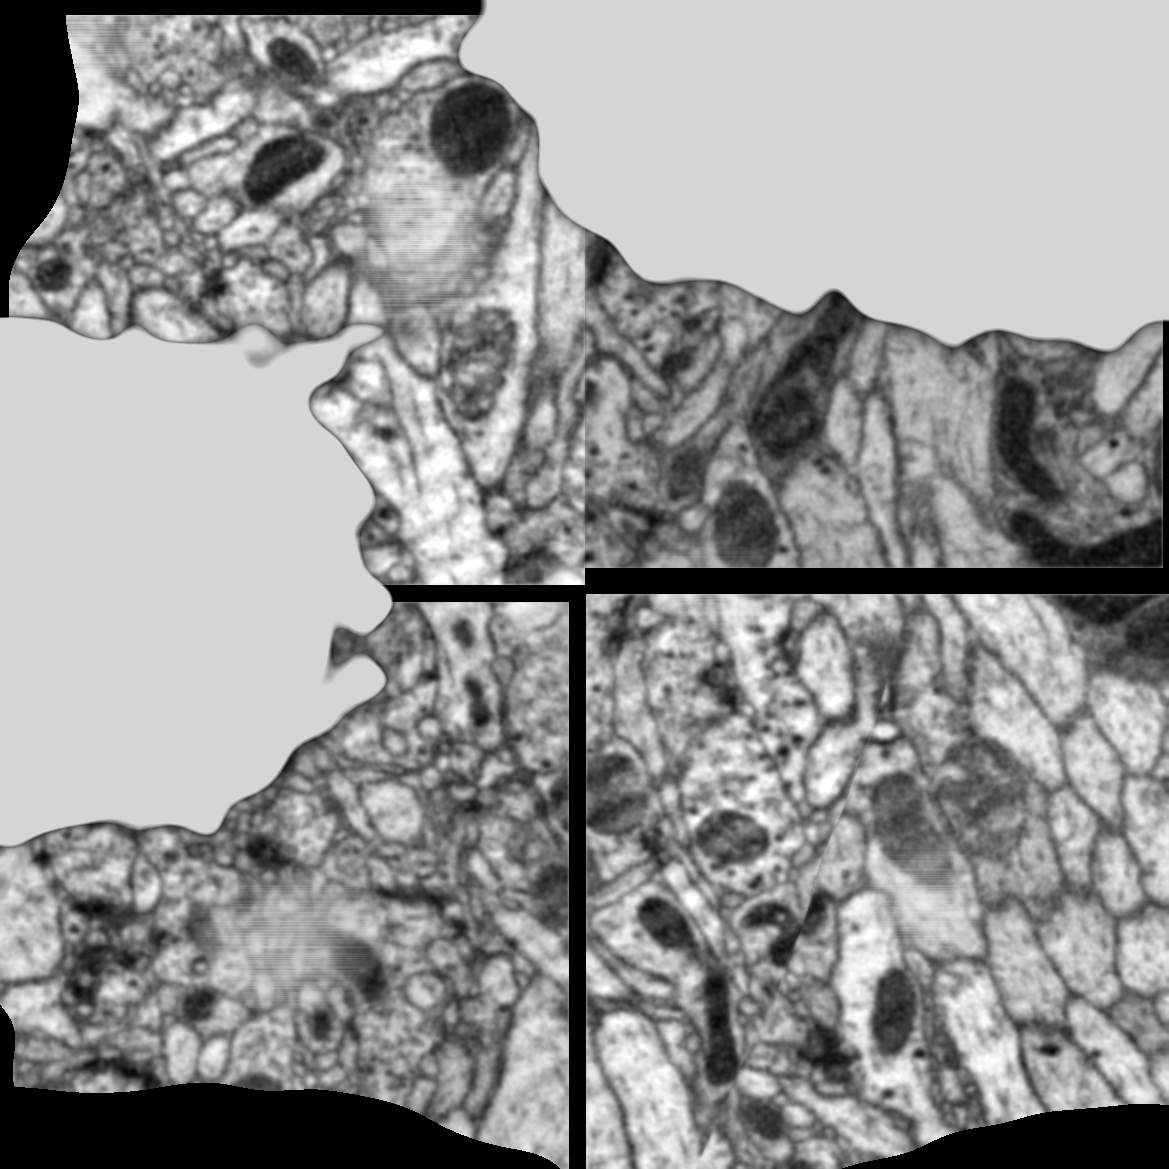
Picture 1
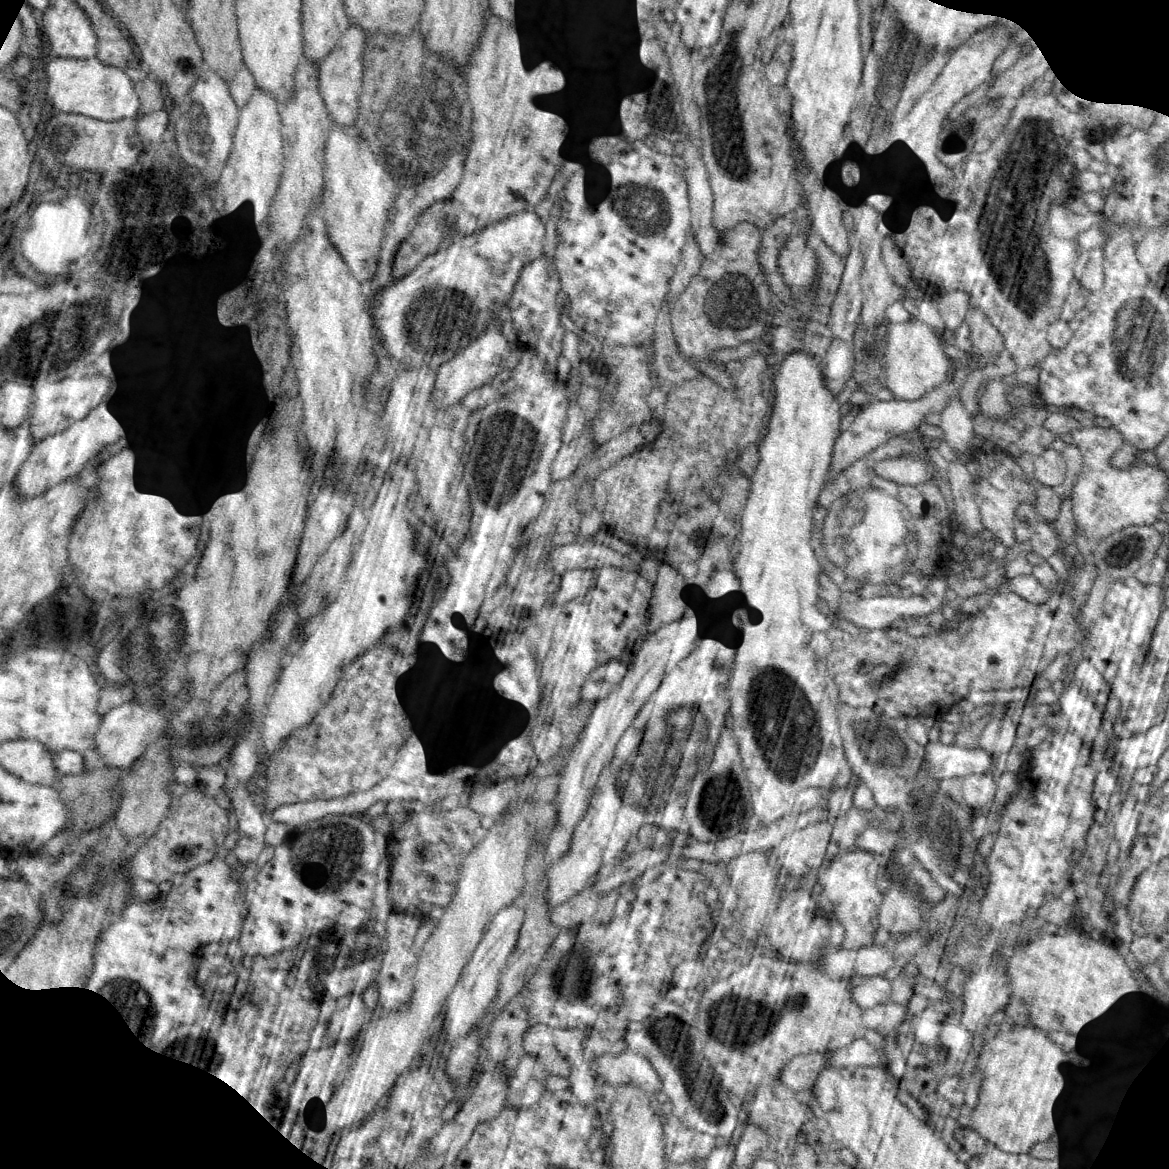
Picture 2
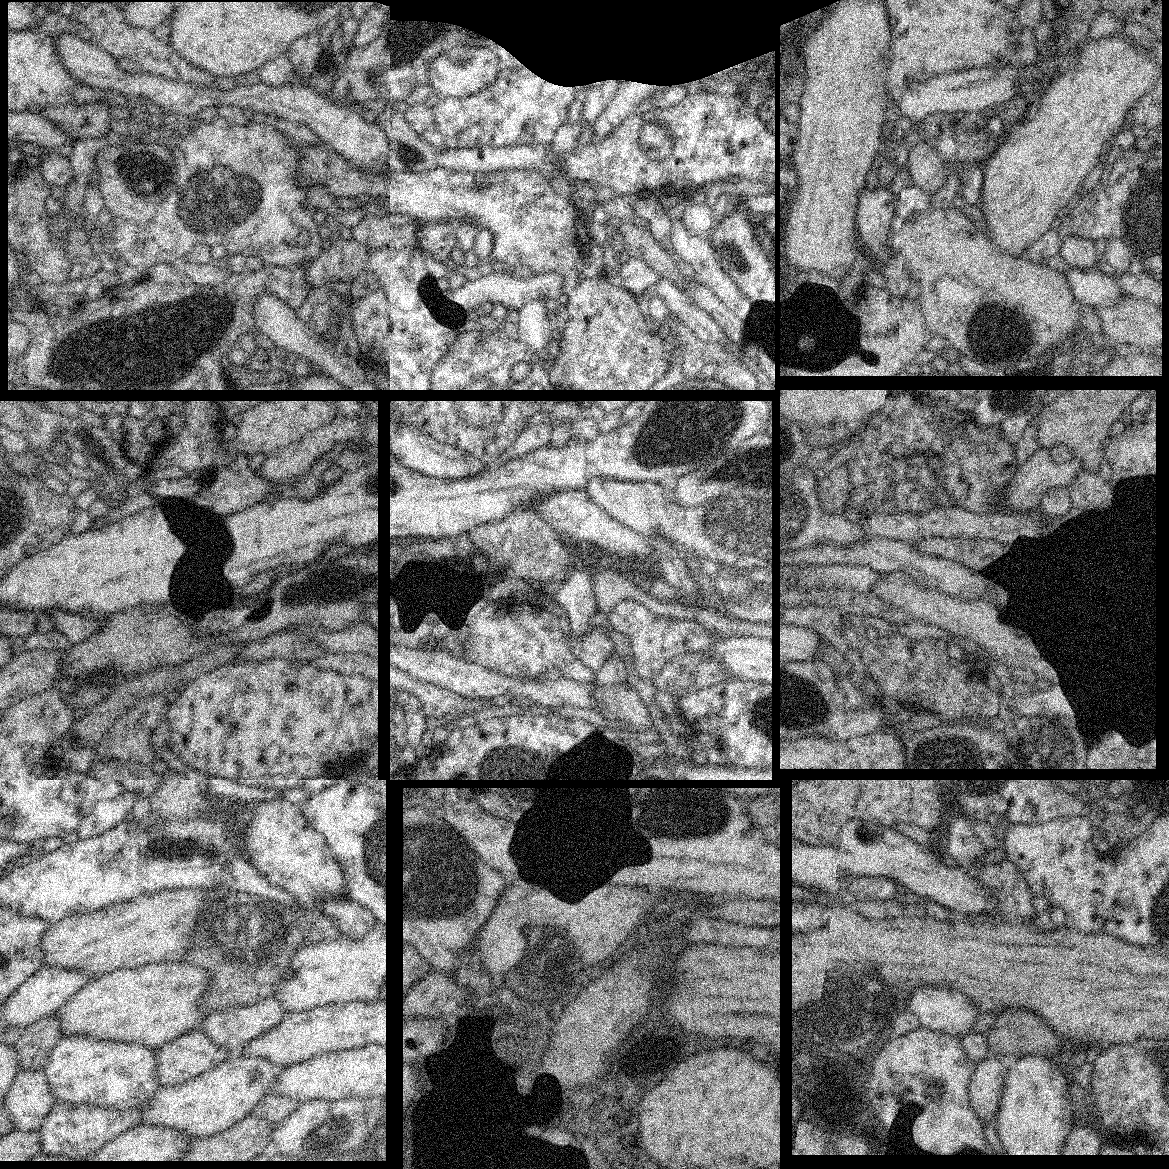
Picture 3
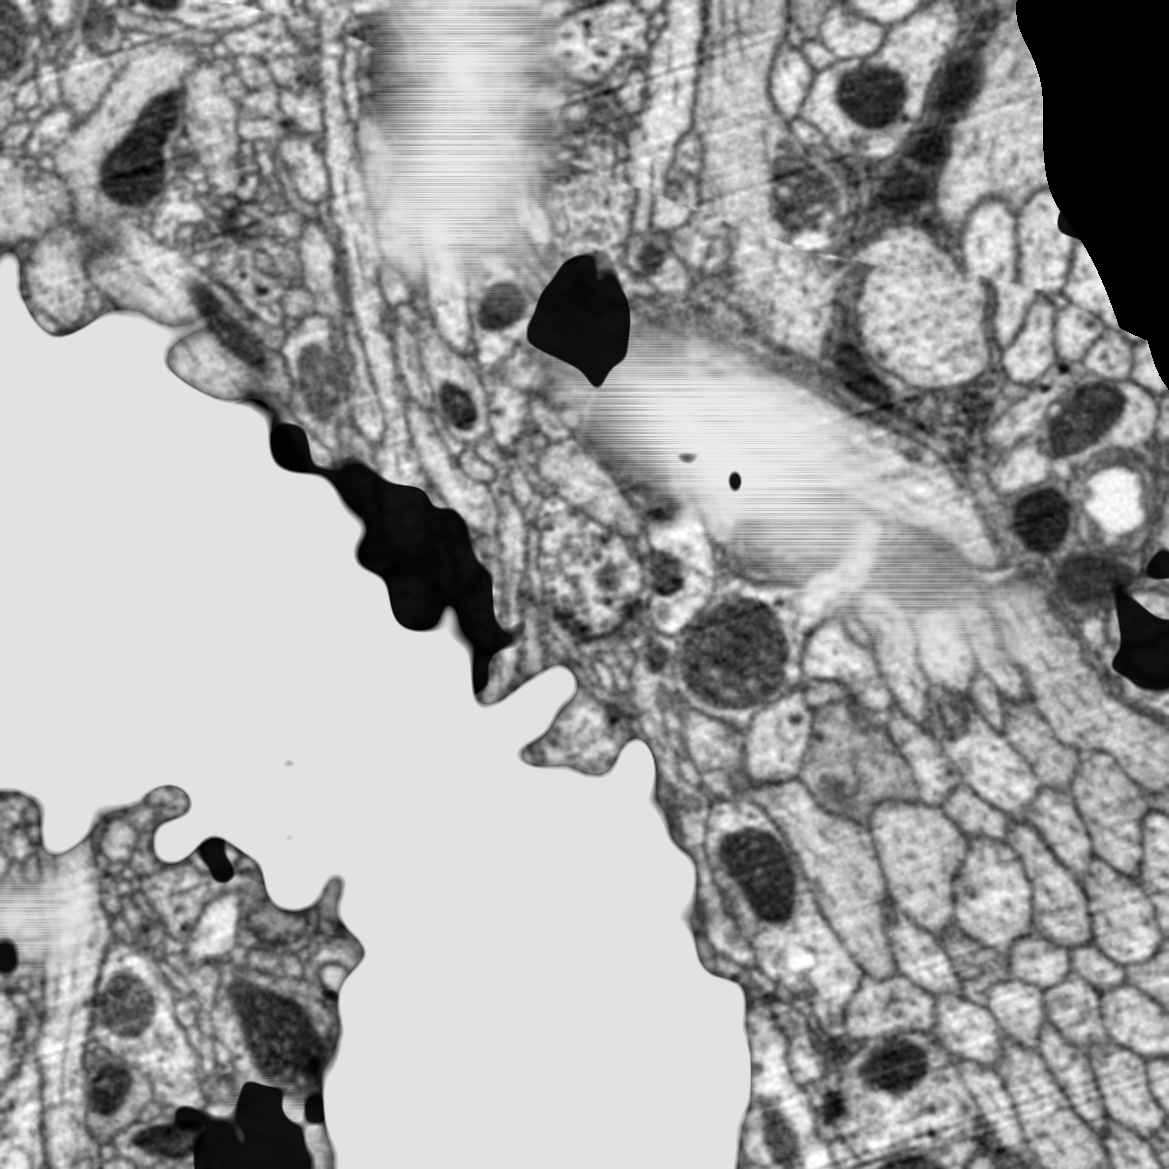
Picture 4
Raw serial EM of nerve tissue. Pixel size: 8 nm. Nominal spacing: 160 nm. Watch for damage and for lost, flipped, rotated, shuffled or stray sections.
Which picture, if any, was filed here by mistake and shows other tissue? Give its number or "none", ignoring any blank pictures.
none

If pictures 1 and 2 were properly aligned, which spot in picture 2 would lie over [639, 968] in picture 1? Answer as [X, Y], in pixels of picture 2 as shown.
[779, 131]

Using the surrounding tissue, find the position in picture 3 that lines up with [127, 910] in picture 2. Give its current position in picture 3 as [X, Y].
[1089, 941]

